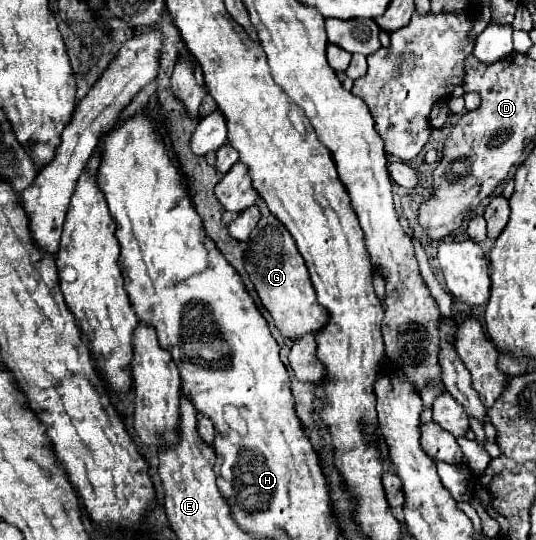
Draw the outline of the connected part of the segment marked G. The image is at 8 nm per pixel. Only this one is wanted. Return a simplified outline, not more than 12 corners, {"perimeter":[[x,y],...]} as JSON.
{"perimeter":[[275,215],[245,251],[263,307],[285,339],[327,323],[305,261]]}

